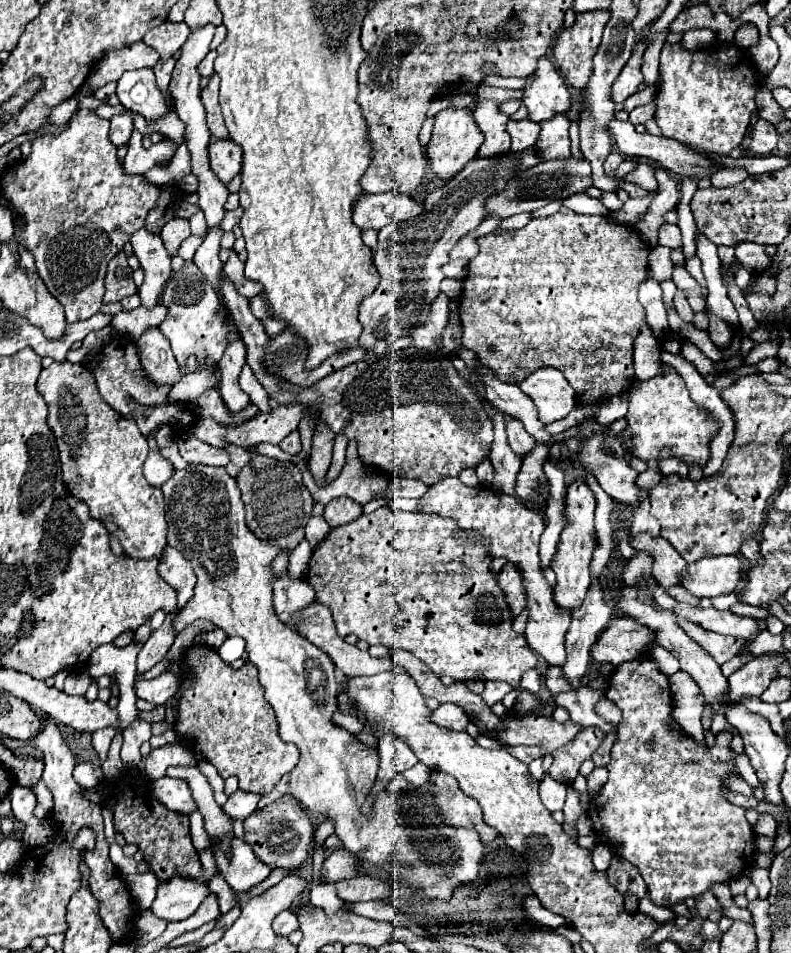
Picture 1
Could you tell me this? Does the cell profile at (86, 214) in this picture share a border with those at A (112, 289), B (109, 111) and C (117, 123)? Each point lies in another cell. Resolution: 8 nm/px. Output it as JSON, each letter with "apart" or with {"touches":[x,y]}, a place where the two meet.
{"A":{"touches":[105,274]},"B":{"touches":[99,116]},"C":{"touches":[108,134]}}

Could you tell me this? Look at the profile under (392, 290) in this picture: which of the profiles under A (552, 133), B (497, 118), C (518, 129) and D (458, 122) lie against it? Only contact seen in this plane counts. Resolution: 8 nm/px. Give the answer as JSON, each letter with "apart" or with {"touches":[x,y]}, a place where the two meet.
{"A":{"touches":[536,154]},"B":{"touches":[493,157]},"C":{"touches":[520,151]},"D":{"touches":[459,172]}}

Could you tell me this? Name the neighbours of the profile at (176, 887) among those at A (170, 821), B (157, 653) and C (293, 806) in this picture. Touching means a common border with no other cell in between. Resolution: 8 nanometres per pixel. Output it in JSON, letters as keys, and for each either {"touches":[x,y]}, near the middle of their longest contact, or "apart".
{"A":{"touches":[182,877]},"B":"apart","C":"apart"}

